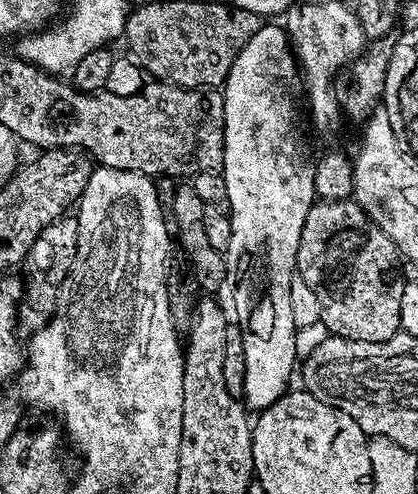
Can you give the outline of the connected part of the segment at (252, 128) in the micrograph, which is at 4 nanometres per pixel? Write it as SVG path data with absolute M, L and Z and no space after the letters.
M266 22L263 23L260 30L256 30L256 34L252 34L252 38L248 38L248 42L244 46L244 50L240 50L240 54L236 54L236 62L232 62L232 70L228 74L224 87L221 89L222 97L224 97L224 158L222 159L221 174L224 182L228 186L228 215L232 222L232 242L228 242L228 250L225 252L226 270L229 279L234 280L234 312L236 315L236 323L242 328L242 337L244 338L244 358L246 359L246 377L244 378L244 400L251 409L261 410L272 406L288 391L286 383L290 380L290 375L296 372L296 331L291 313L291 303L289 302L289 282L296 274L296 265L298 262L298 247L300 246L300 234L304 226L304 218L308 218L308 210L316 203L316 195L314 191L314 170L315 161L310 160L310 152L306 149L306 140L302 137L302 124L298 121L298 99L304 96L304 80L300 75L300 65L296 59L289 36L286 29L281 23Z

